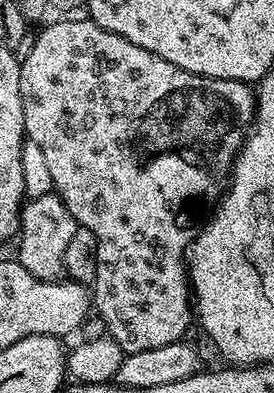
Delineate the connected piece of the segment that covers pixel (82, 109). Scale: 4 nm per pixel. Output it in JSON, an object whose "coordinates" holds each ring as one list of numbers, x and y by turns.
{"coordinates":[[91,19,83,20,56,21,53,25,46,26,36,38,31,38,32,46,20,61,24,132,27,140,38,143,38,148,43,151,56,196,64,200,77,225,94,231,98,243,94,309,95,312,96,309,100,312,100,317,108,328,105,329,107,336,118,343,124,354,150,351,154,347,166,347,166,343,181,340,187,334,184,332,187,331,188,324,193,324,194,297,190,292,186,254,192,244,194,229,191,229,192,221,184,212,187,211,188,205,196,205,199,201,215,202,221,196,232,172,232,162,244,146,244,138,256,116,256,95,251,84,182,71,174,67,174,63,154,55,154,51,146,51,146,47,138,47,138,43,130,43,130,39,122,39,122,35,114,35,114,31,98,27,98,23]]}

